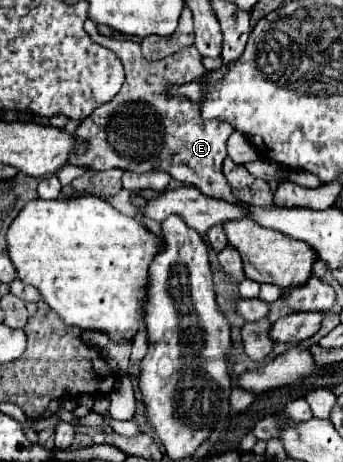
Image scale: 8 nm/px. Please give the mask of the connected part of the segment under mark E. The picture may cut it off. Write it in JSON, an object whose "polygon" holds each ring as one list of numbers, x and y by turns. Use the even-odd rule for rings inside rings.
{"polygon":[[84,22,88,36,112,50,124,64,126,80,120,92,104,106,96,108,78,128,76,136,90,142,86,154,72,156,72,164,88,166,90,170,110,170,122,168,130,172,150,172,164,170,182,184,198,188,202,194,212,198,222,198,236,202,230,186,222,174,222,162,226,158,226,140,234,132,232,126,218,120,204,120,200,110,188,98,168,98,166,86,170,82,184,84,190,80,204,78,206,68,202,66,202,56,194,46,178,50,176,54,162,60,146,60,140,52,140,44,132,40,112,40,98,32,96,24]]}

